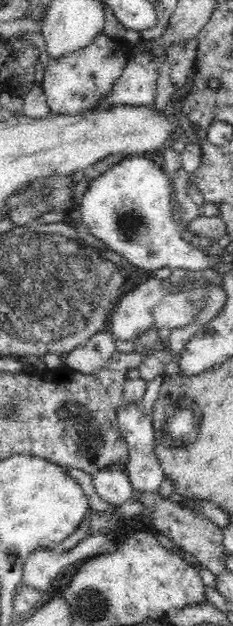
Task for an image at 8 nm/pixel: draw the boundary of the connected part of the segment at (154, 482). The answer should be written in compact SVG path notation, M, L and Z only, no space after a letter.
M157 377L148 381L144 398L137 403L126 403L125 406L119 408L117 422L128 444L129 462L126 464L128 477L132 482L134 491L137 492L153 492L157 491L163 478L164 470L157 458L155 448L155 429L153 426L153 406L157 402L159 390L163 386L164 377Z

